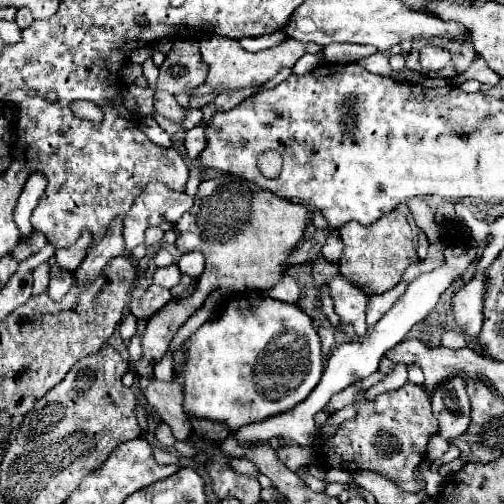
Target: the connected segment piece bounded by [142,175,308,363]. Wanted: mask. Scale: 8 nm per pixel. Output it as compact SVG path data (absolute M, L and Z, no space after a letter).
M222 175L220 179L204 181L198 187L194 207L186 211L172 229L178 231L178 251L202 251L206 257L206 269L200 275L192 297L174 299L148 321L142 337L144 359L160 363L176 331L198 307L202 307L212 291L222 289L242 293L244 289L272 289L284 277L284 261L300 243L306 223L308 209L304 205L276 197L270 191L262 191L256 183L238 175Z

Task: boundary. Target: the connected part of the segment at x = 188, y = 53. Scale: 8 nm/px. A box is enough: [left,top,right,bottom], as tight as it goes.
[156,39,208,93]

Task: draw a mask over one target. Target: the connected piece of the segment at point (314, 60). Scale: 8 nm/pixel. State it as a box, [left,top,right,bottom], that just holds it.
[292,55,320,75]

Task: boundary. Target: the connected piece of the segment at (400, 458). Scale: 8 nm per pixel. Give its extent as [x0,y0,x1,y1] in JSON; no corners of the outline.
[324,383,438,493]

